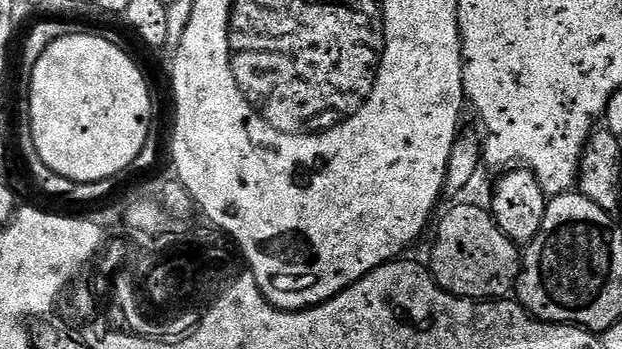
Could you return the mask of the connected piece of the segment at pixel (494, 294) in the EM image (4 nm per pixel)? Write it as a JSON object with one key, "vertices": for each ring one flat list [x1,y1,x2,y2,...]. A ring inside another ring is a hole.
{"vertices":[[456,206,444,219,440,222,440,231,437,232,436,238,440,243,432,250,432,262,430,261,430,269,432,277,443,288,449,290,451,294,455,294,458,298,471,298,473,300,504,300,509,297,508,294,517,289,518,279,520,277,520,267,522,265,522,254,515,242,510,241,507,236,496,227,496,221,492,219,491,213,487,209,484,210,480,206]]}

